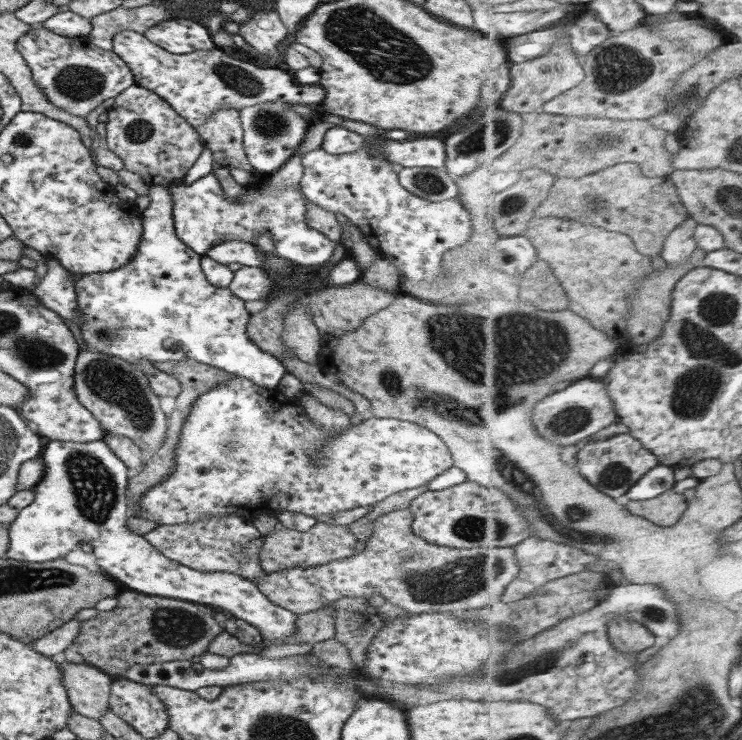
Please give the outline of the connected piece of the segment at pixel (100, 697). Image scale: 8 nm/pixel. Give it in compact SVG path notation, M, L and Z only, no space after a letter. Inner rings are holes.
M60 658L62 681L73 710L99 720L109 708L111 677L86 662L76 664Z

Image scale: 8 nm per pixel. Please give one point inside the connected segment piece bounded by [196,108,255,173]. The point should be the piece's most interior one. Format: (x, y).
(222, 133)

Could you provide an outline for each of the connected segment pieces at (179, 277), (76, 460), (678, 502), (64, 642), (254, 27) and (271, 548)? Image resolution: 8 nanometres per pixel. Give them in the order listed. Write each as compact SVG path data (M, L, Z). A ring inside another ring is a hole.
M152 186L150 204L141 213L142 236L133 259L116 270L92 273L75 282L77 312L83 323L79 326L82 340L88 350L117 356L130 364L146 360L149 365L164 361L194 359L209 364L232 375L238 375L258 386L276 389L288 373L284 364L273 354L264 352L248 337L250 313L245 302L232 294L229 287L210 284L201 269L201 255L184 244L175 233L172 195L170 187Z
M104 439L87 443L59 440L46 440L40 456L45 464L42 480L33 489L34 500L20 509L8 532L8 560L18 560L28 564L40 564L64 558L69 552L78 549L81 543L88 543L94 549L96 561L102 573L118 582L123 589L132 589L144 595L177 599L200 605L220 607L234 617L249 622L260 632L263 642L275 642L291 636L297 629L297 616L270 602L259 588L244 576L230 572L198 572L187 568L160 554L144 536L138 536L126 527L128 518L128 484L127 466L114 454Z
M669 490L652 500L631 500L626 506L634 513L645 516L662 527L678 524L688 510L690 500L677 490Z
M72 619L65 622L60 628L50 632L46 636L31 643L36 652L51 656L53 658L60 658L61 654L70 646L73 645L76 635L81 629L82 621Z
M260 11L251 15L251 19L239 25L239 34L255 48L256 52L268 54L272 58L278 58L278 44L288 36L289 30L284 21L279 17L277 11L264 13Z
M317 522L310 530L299 532L284 527L281 523L272 535L263 538L260 550L260 567L264 572L280 572L288 568L318 568L334 560L344 560L355 554L356 536L348 525L330 525Z

